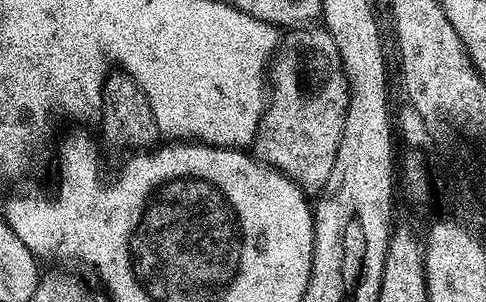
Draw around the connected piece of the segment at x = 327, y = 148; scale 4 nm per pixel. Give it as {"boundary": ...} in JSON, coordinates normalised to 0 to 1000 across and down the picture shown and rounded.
{"boundary":[[[619,89],[586,123],[593,126],[574,139],[547,232],[547,281],[560,298],[553,308],[549,298],[543,377],[531,407],[527,457],[519,464],[514,493],[529,533],[570,560],[574,573],[607,599],[628,642],[650,646],[671,593],[679,593],[679,566],[687,556],[687,526],[695,513],[695,474],[712,394],[716,275],[708,255],[695,156],[673,96]]]}

